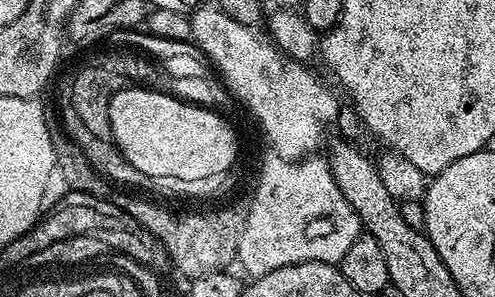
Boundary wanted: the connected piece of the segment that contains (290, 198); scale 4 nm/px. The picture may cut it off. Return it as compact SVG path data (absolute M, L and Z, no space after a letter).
M309 156L299 160L271 157L258 170L263 175L261 190L252 211L252 219L248 223L243 246L238 247L236 253L239 265L244 265L248 276L259 276L283 266L297 266L299 262L340 263L342 256L346 256L350 249L350 244L354 244L354 240L361 237L362 227L354 208L350 208L338 184L334 184L327 157Z

